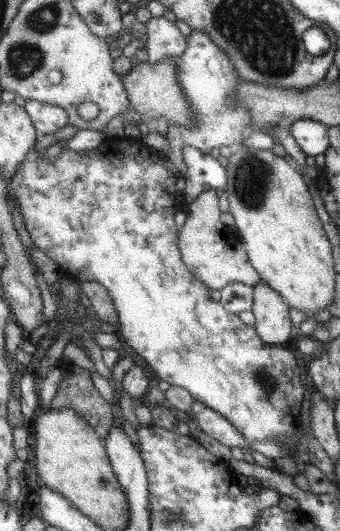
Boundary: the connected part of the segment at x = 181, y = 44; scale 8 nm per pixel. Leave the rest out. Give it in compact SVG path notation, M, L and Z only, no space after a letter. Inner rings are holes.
M160 16L145 23L145 28L147 31L146 59L150 63L160 63L166 58L178 58L184 54L187 46L186 36L180 33L175 22Z

